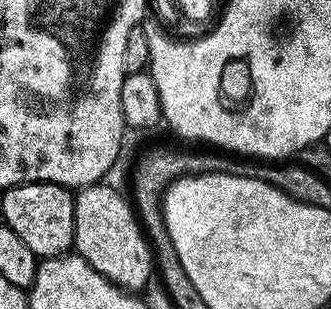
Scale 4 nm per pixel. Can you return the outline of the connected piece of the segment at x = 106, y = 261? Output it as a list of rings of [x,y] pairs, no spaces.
[[[105,184],[86,185],[85,188],[76,190],[73,198],[73,249],[111,284],[126,291],[141,291],[155,277],[153,247],[145,236],[145,230],[130,198]]]

